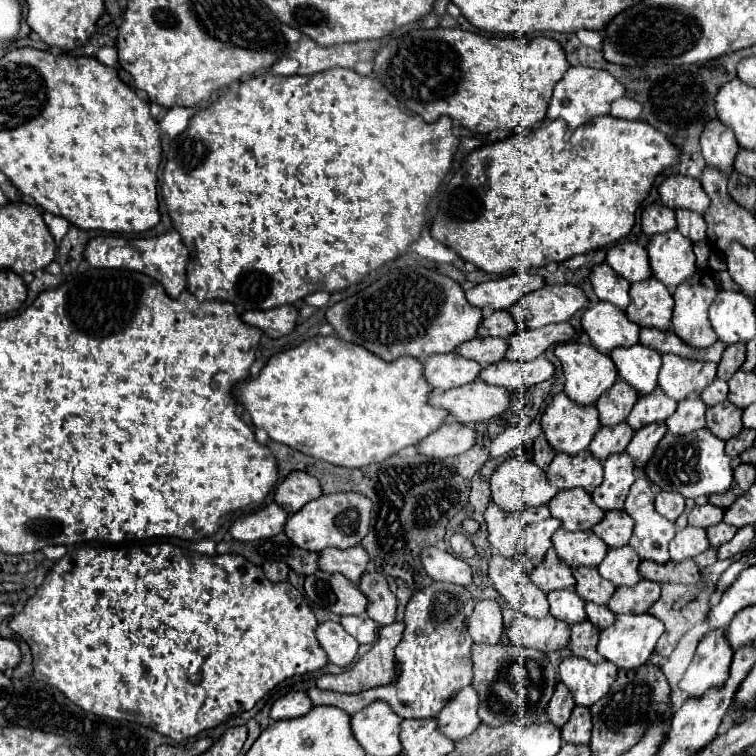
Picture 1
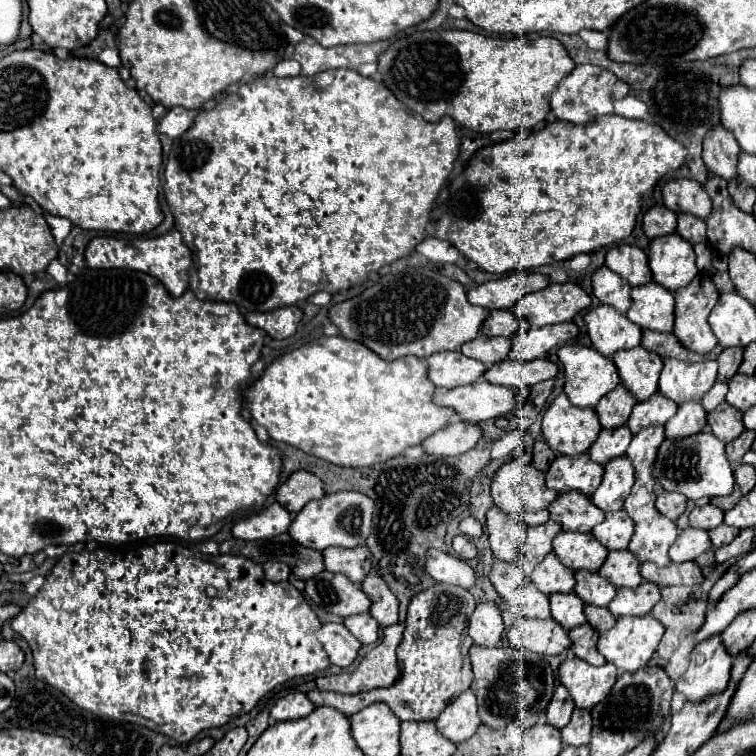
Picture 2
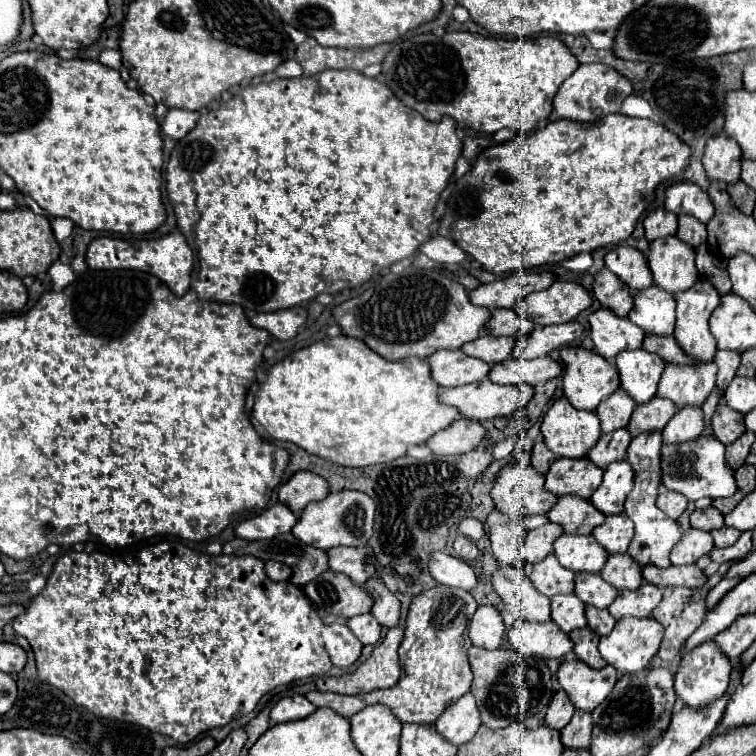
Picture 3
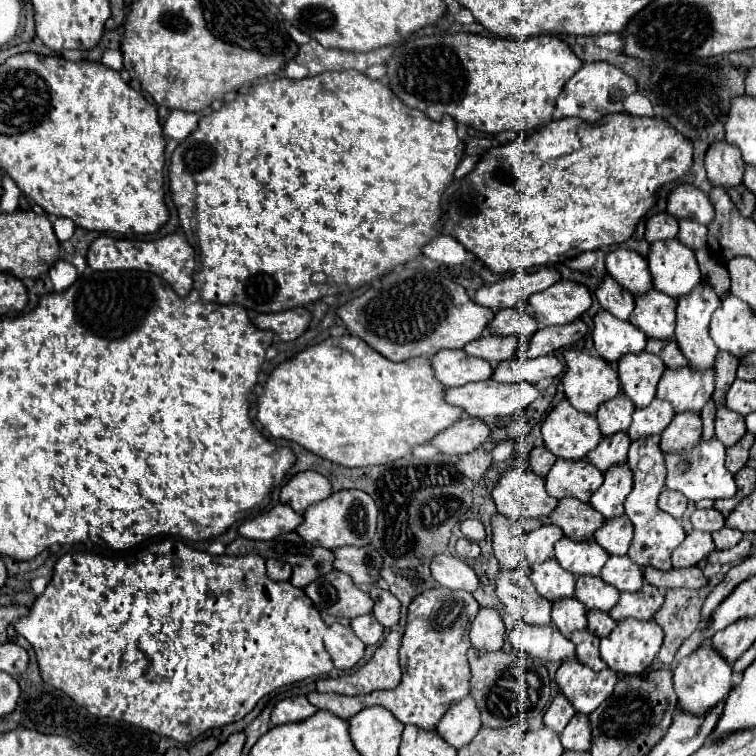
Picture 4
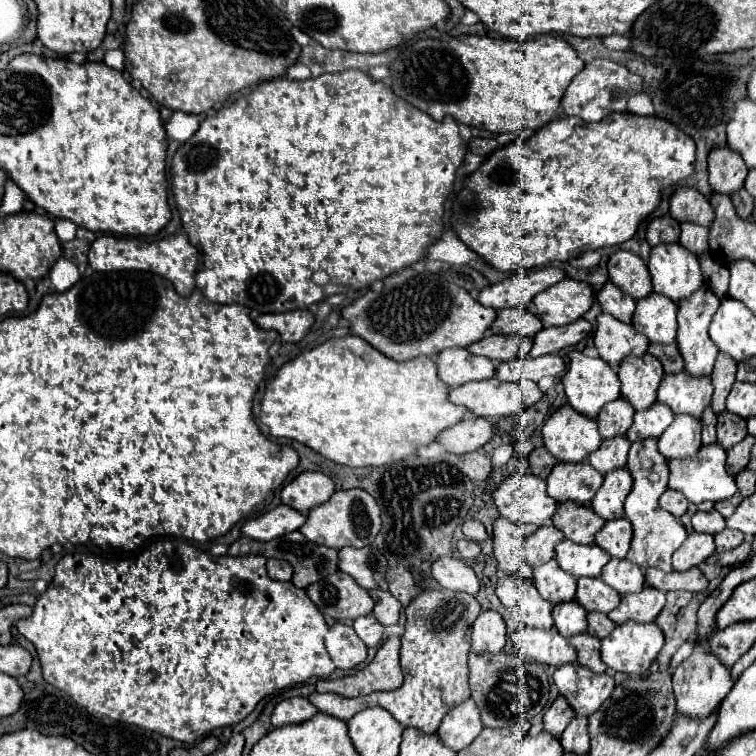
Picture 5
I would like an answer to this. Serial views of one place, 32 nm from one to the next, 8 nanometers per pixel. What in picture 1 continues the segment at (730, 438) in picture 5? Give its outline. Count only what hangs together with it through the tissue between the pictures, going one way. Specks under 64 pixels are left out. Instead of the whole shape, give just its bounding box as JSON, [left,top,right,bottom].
[706,400,742,440]

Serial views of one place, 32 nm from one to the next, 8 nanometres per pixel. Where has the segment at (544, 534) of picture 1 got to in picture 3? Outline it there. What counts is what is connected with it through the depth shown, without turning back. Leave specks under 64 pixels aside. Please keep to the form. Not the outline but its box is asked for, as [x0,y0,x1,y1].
[522,522,562,564]

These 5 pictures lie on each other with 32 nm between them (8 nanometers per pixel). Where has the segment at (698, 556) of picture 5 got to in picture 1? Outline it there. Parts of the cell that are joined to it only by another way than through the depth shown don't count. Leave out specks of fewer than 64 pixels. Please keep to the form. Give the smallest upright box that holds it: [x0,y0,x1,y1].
[670,526,708,560]

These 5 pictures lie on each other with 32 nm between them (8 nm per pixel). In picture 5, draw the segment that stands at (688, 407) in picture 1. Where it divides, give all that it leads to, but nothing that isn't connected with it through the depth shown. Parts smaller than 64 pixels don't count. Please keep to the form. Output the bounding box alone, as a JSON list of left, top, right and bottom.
[658,416,702,458]

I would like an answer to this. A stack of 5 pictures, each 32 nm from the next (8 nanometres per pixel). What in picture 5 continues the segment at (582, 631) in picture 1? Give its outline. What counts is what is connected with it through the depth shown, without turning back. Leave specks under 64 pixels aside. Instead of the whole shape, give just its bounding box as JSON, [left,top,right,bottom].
[570,632,606,674]

